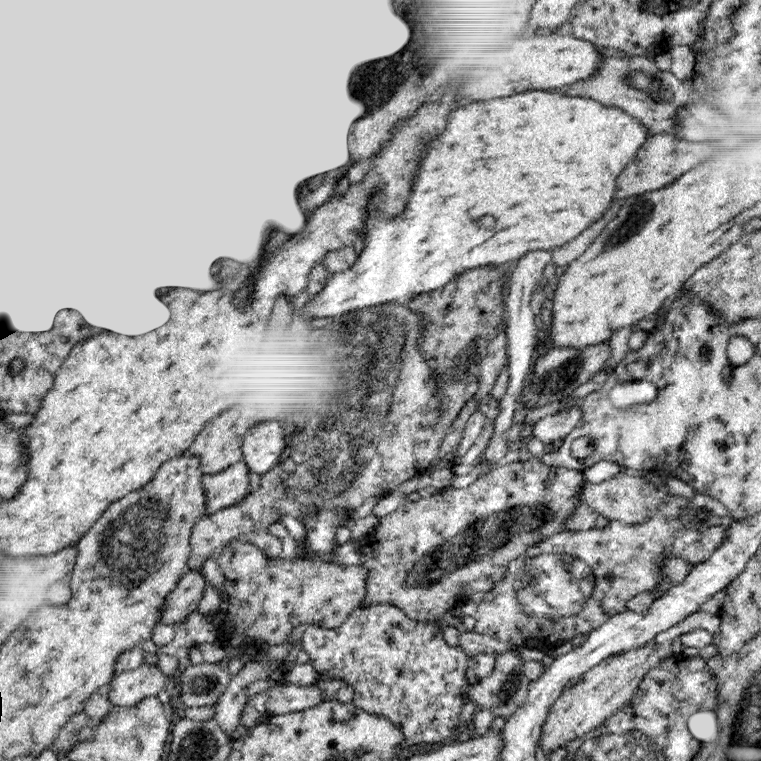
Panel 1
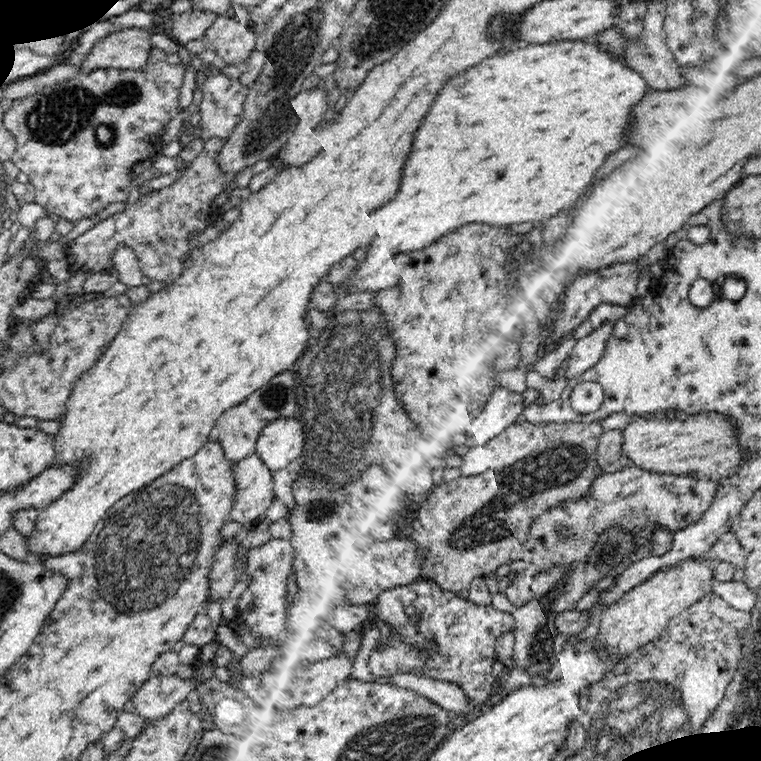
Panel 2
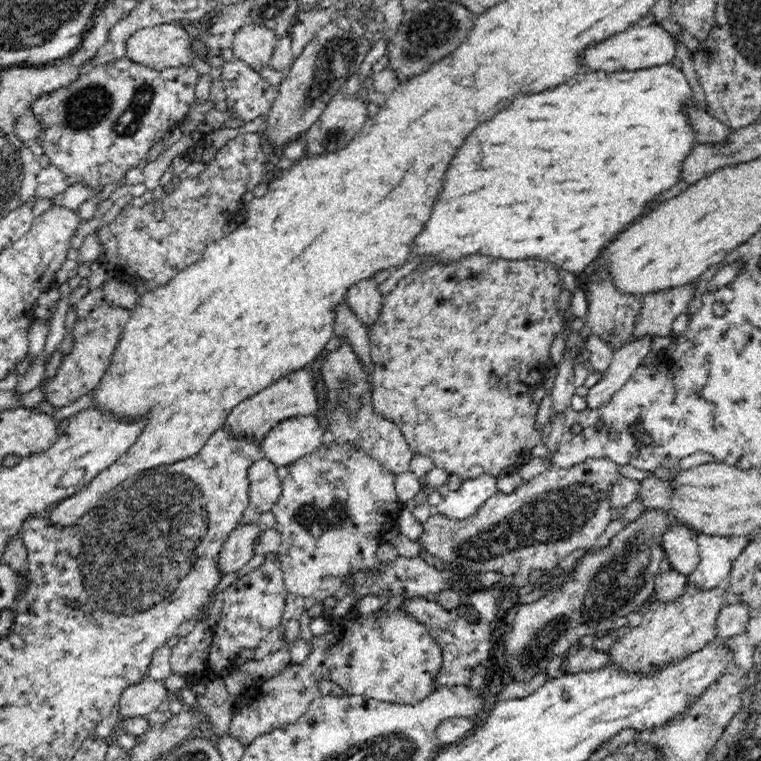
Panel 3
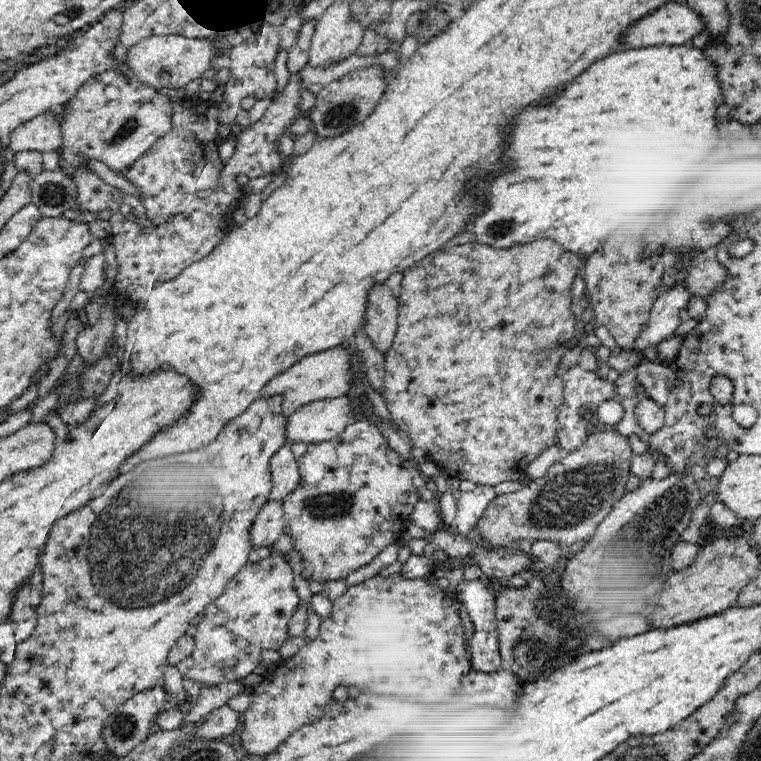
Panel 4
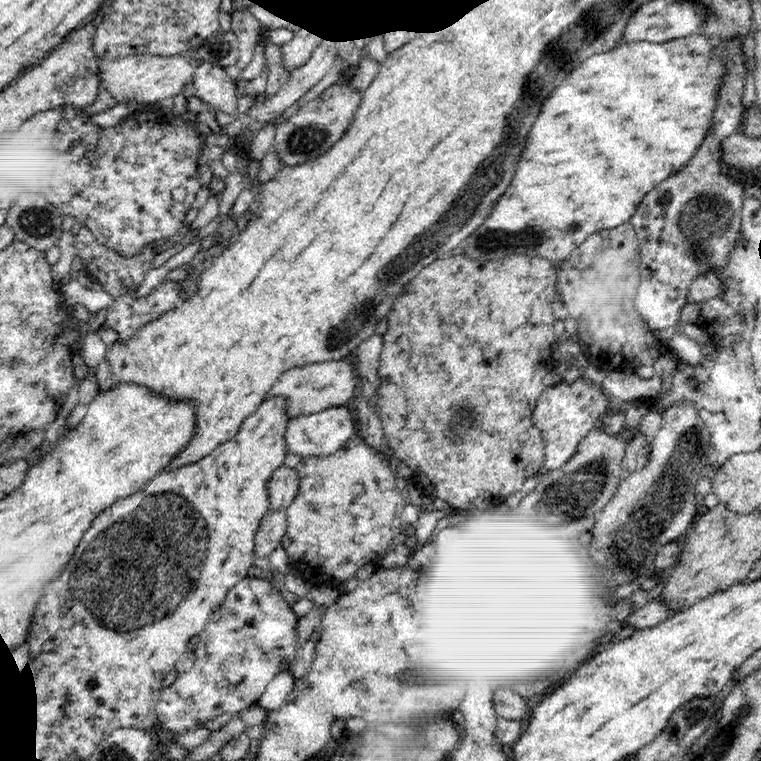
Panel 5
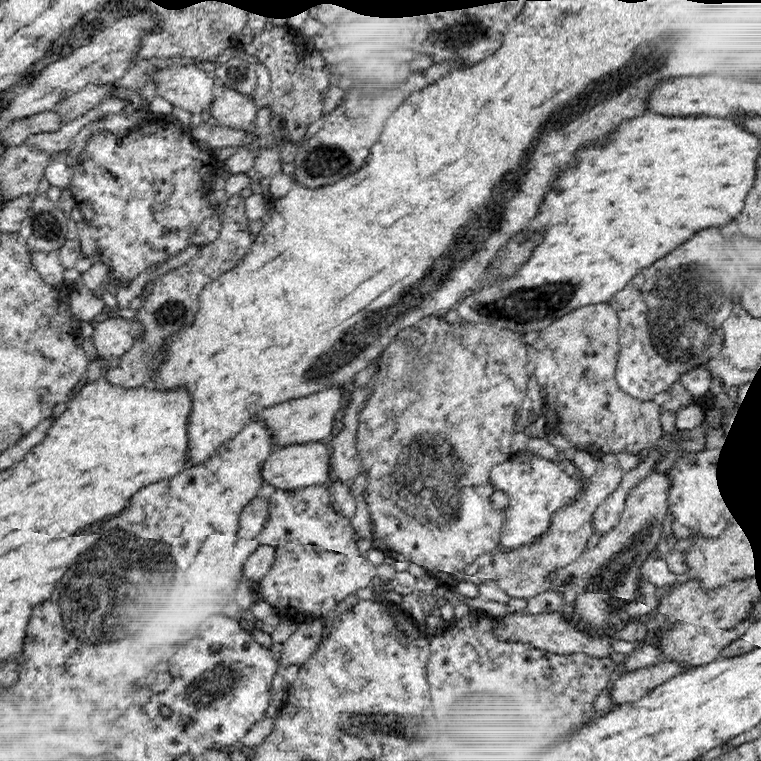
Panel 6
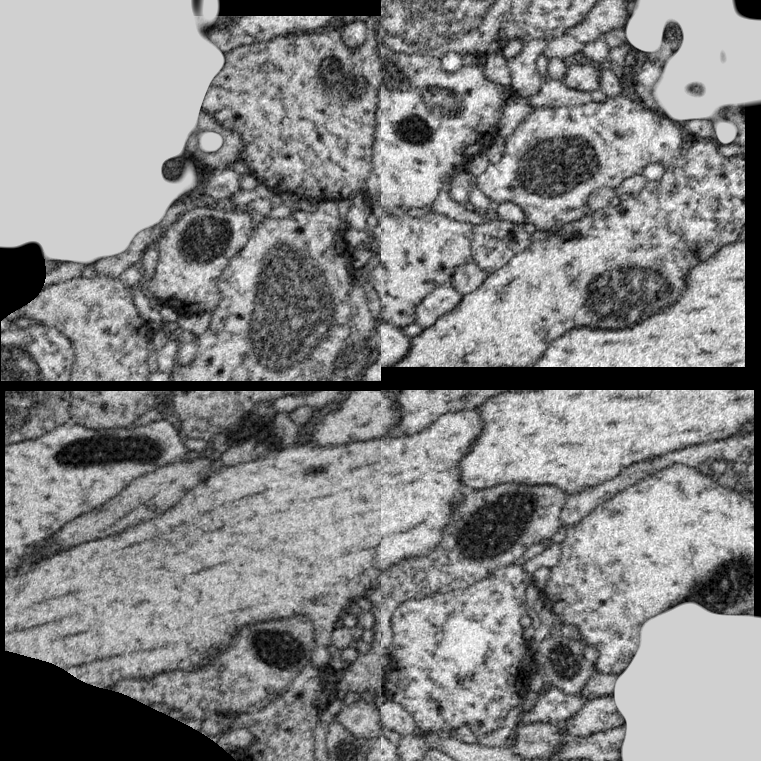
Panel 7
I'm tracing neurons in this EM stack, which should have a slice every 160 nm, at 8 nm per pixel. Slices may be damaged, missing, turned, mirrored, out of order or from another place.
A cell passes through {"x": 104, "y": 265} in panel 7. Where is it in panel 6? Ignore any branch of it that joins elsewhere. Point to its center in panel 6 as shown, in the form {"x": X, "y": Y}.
{"x": 572, "y": 527}

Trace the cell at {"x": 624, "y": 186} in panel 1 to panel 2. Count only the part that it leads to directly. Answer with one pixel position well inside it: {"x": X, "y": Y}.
{"x": 659, "y": 114}

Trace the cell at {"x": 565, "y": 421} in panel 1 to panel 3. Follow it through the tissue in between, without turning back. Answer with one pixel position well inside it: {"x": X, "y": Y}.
{"x": 627, "y": 360}

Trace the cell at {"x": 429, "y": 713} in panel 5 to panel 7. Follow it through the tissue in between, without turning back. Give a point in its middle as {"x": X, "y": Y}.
{"x": 414, "y": 120}

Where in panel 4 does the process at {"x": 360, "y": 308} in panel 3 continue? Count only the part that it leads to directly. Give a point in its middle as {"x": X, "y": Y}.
{"x": 381, "y": 325}

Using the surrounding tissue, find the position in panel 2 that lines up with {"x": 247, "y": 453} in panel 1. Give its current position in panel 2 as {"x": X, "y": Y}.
{"x": 251, "y": 452}

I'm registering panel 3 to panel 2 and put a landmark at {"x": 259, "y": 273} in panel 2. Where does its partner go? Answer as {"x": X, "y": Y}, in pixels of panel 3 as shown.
{"x": 265, "y": 274}

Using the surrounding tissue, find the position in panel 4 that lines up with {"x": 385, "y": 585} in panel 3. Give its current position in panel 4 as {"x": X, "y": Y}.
{"x": 393, "y": 574}

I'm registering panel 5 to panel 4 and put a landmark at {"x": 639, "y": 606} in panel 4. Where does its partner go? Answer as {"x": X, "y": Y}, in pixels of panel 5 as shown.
{"x": 626, "y": 611}

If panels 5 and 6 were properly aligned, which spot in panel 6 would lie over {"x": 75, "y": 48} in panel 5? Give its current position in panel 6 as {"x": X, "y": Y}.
{"x": 87, "y": 52}

